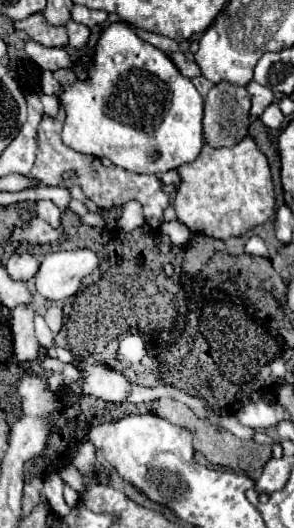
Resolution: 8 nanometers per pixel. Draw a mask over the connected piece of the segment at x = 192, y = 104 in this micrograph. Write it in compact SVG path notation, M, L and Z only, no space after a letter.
M117 21L101 31L93 53L83 53L75 65L87 73L87 79L63 85L59 91L59 101L67 115L61 139L67 147L99 159L105 157L133 173L153 175L197 159L203 145L203 99L191 79L179 73L165 51L143 41L125 21Z

